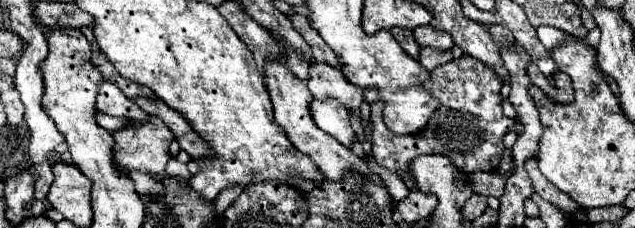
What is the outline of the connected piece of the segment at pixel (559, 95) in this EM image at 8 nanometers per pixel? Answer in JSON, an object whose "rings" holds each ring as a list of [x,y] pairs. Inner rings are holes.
{"rings":[[[531,63],[531,65],[529,65],[529,75],[531,75],[531,81],[533,81],[537,87],[541,87],[551,99],[555,99],[555,101],[559,101],[559,103],[563,103],[563,105],[567,105],[567,103],[573,101],[571,79],[569,79],[569,75],[565,75],[563,71],[555,71],[553,77],[549,77],[549,79],[543,81],[541,71],[537,71],[537,67]]]}

